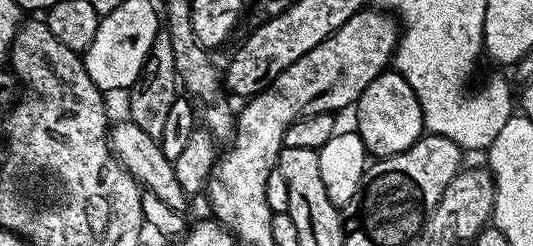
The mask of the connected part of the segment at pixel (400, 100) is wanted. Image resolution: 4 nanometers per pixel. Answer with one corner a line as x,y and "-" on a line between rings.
395,69
384,70
381,75
374,77
374,81
370,81
370,85
366,85
366,89
354,104
355,111
354,130
362,137
369,156
376,159
385,159
388,155
408,151
410,145
417,143
420,136
425,134
424,118
418,97
414,89
410,89
408,82

